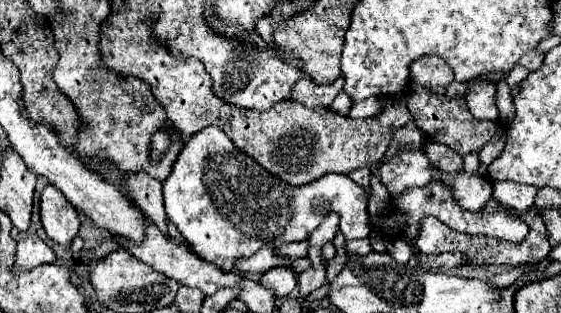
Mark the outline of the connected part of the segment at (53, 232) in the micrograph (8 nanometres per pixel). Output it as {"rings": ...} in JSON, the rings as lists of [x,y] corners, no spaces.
{"rings":[[[46,185],[42,191],[40,221],[46,235],[58,245],[70,245],[72,239],[78,235],[78,213],[54,185]]]}

